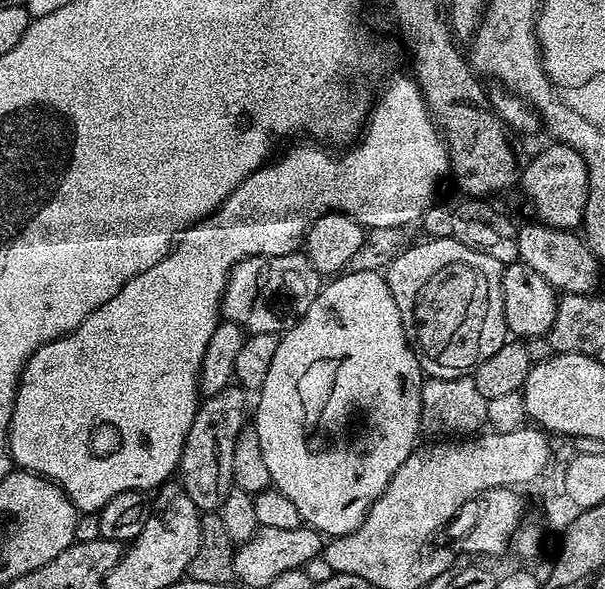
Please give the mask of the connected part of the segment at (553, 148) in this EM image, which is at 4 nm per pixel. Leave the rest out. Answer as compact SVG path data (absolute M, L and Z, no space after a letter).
M552 141L531 163L521 170L521 187L536 219L542 225L552 226L557 230L574 231L582 223L587 210L587 185L589 176L585 160L573 148L564 142Z

